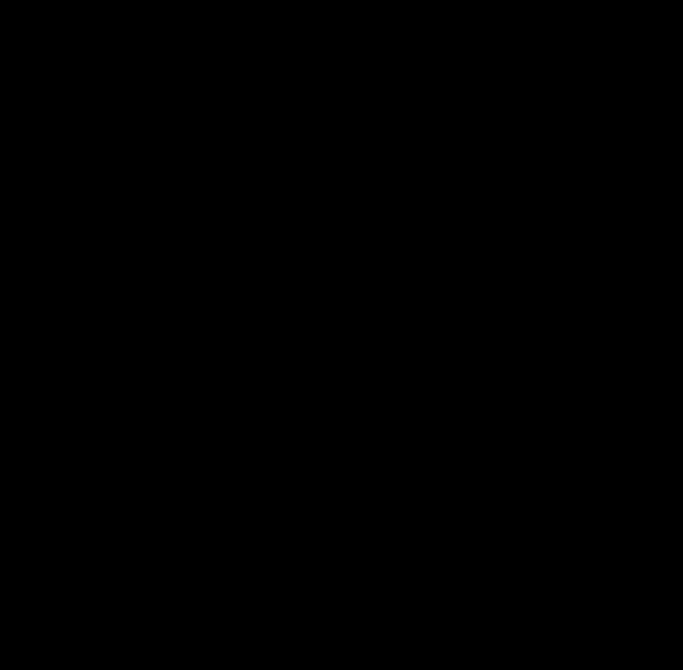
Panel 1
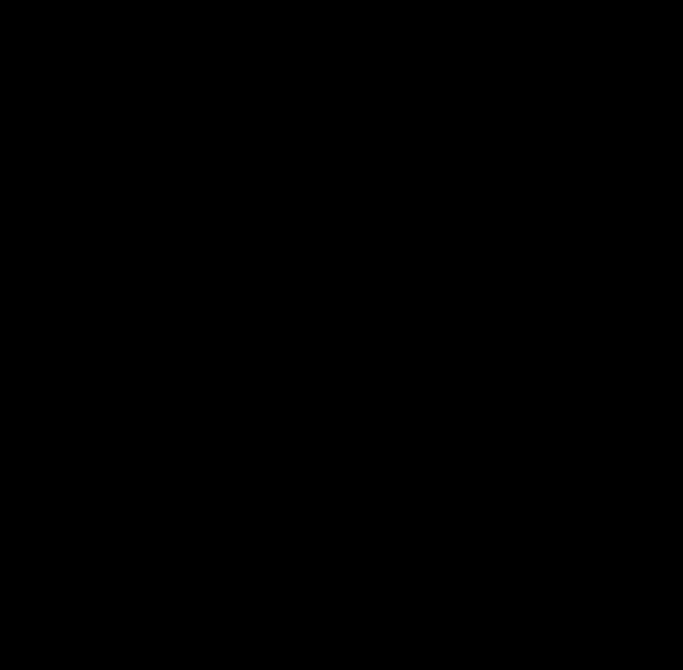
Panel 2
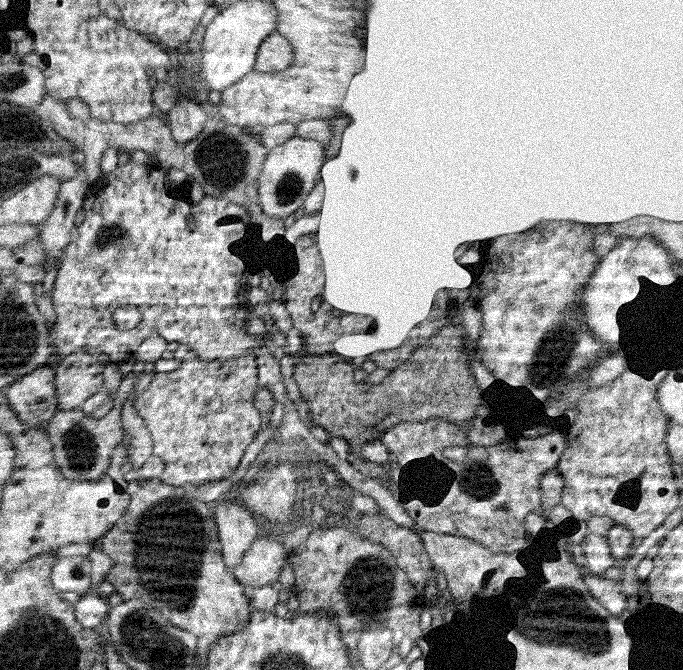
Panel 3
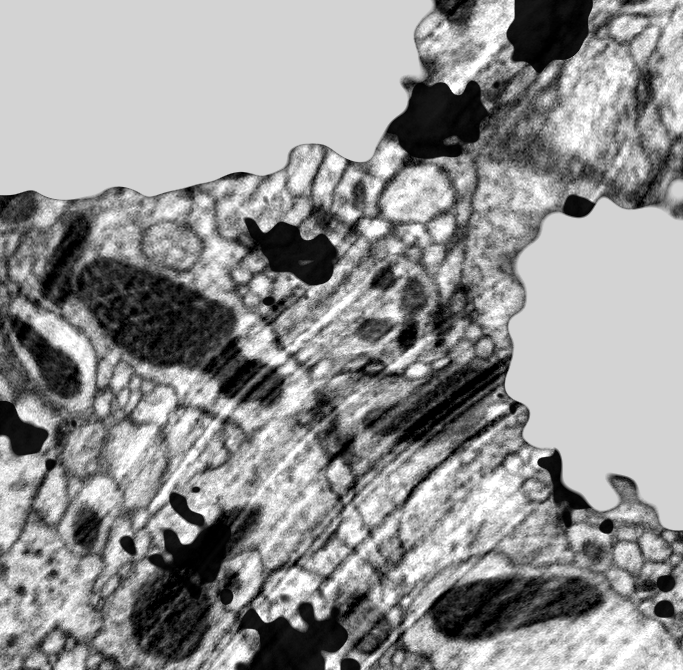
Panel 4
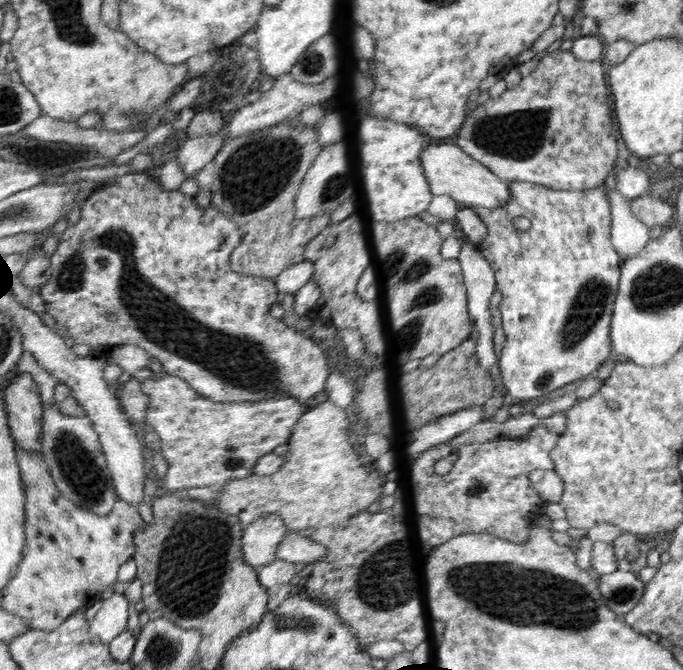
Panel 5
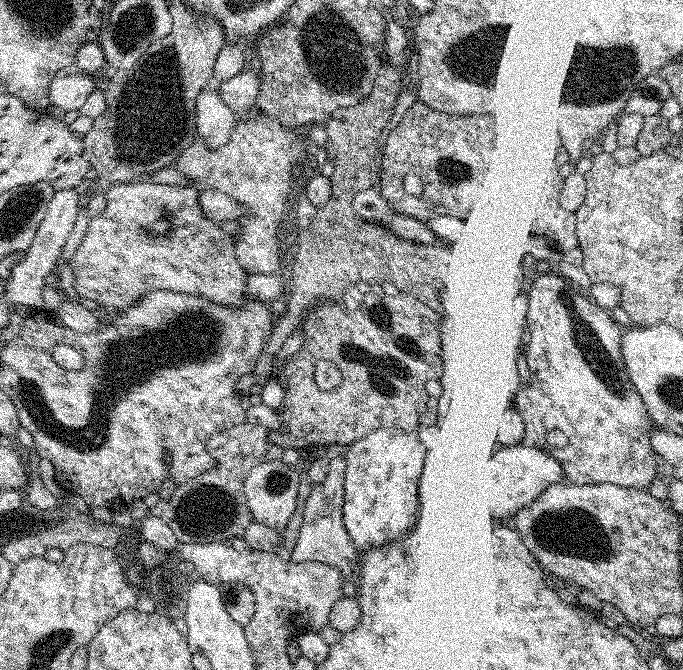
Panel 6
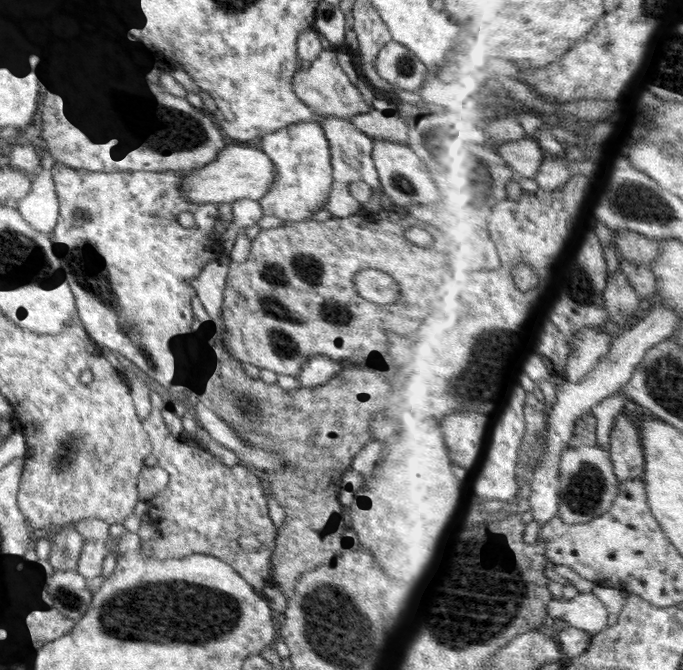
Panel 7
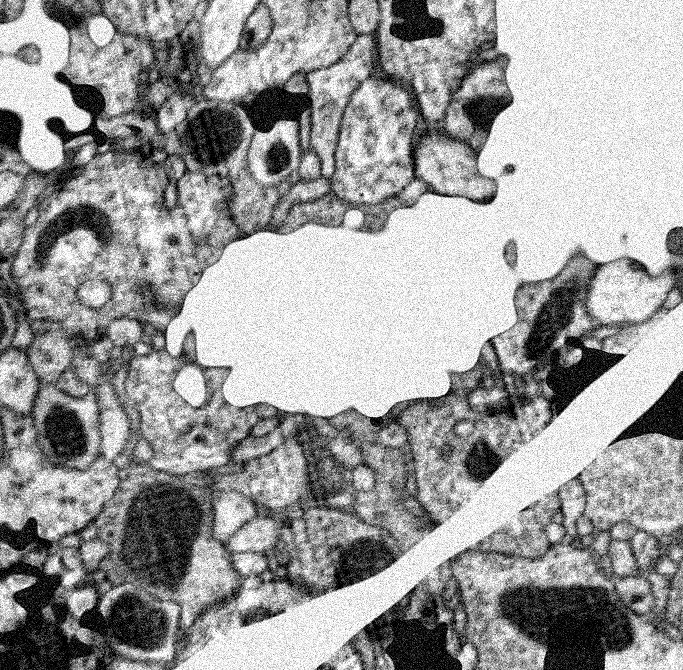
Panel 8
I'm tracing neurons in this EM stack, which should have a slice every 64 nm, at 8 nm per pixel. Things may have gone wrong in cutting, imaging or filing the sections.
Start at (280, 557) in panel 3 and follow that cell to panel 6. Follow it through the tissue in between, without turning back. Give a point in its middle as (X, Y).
(239, 93)

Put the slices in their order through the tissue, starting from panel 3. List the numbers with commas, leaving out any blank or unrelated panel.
3, 8, 6, 5, 7, 4

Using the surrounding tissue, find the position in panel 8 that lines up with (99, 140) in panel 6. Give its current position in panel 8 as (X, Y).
(116, 518)

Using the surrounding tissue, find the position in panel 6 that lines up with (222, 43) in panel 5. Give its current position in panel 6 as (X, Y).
(162, 618)

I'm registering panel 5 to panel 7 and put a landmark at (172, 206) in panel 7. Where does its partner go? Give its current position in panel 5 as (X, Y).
(509, 211)

